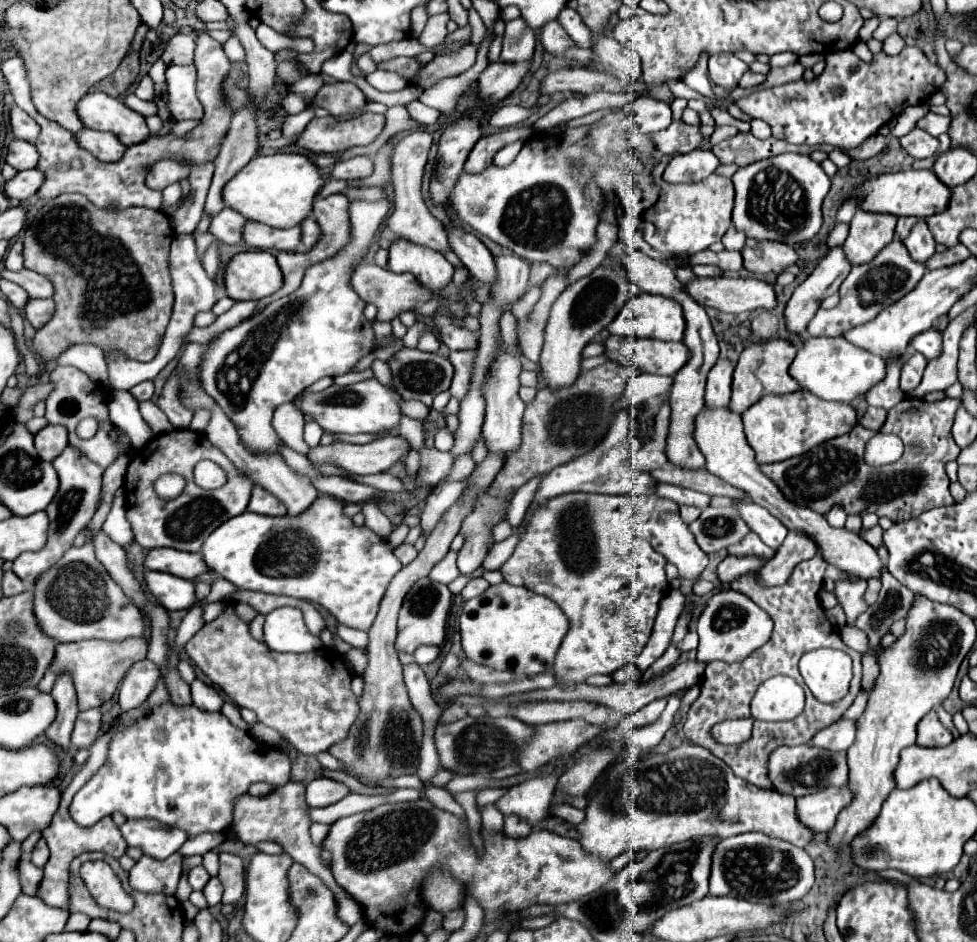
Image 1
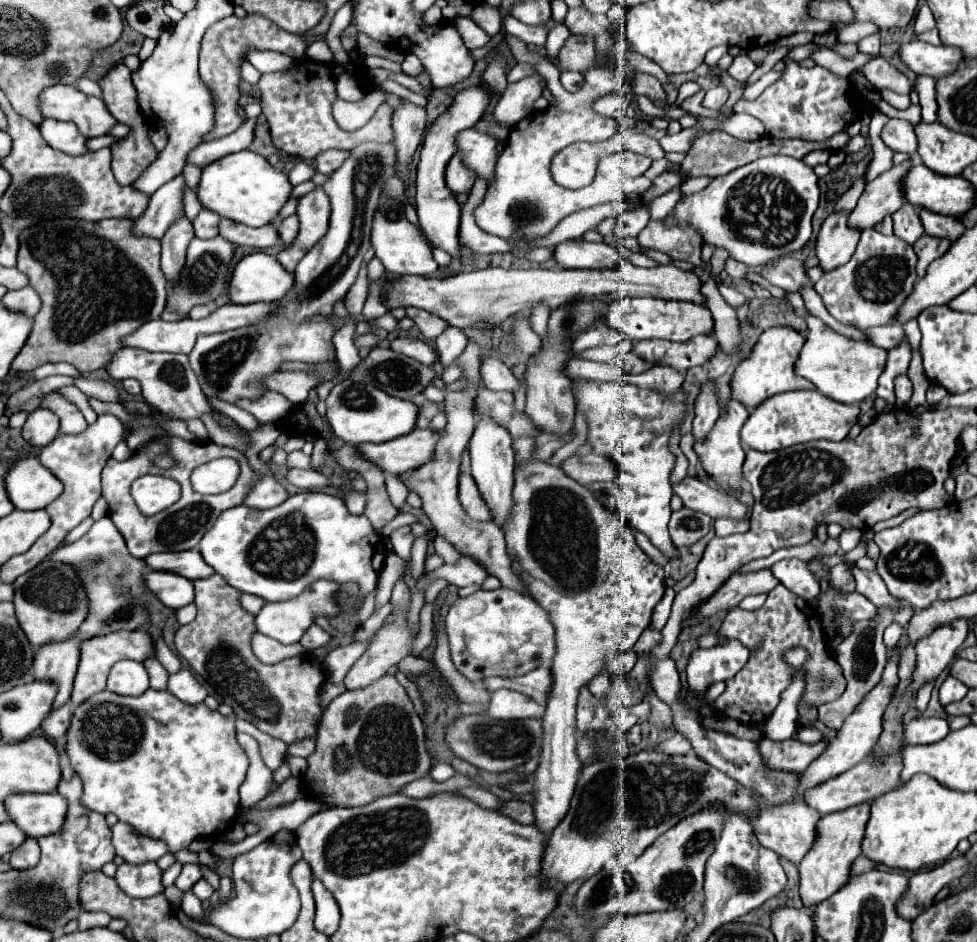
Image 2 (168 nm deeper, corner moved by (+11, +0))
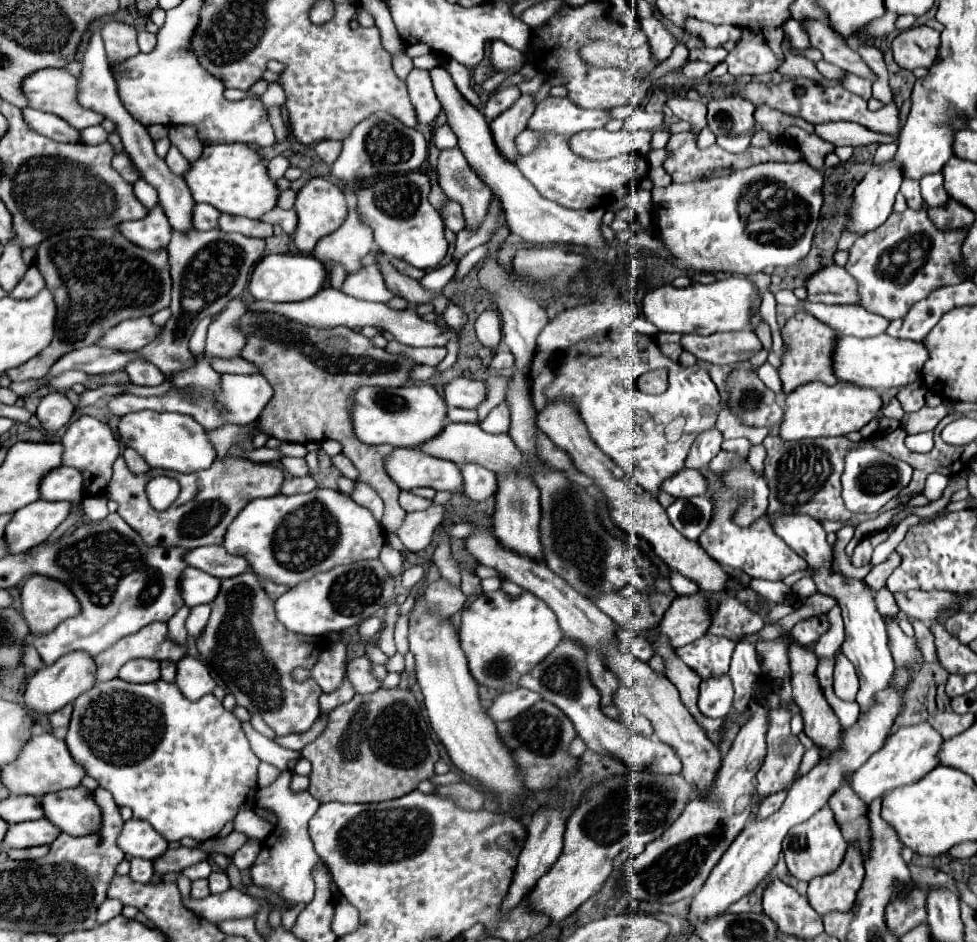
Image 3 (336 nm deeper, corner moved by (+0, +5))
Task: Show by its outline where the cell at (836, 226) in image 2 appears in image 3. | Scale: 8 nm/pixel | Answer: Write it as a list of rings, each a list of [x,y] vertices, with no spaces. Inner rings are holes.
[[[896,158],[882,162],[882,164],[874,164],[870,168],[870,172],[860,180],[860,184],[854,190],[854,198],[852,198],[852,206],[848,208],[850,212],[850,222],[846,224],[846,230],[850,232],[858,232],[860,236],[868,234],[870,230],[878,228],[880,224],[886,222],[886,218],[892,212],[892,204],[894,204],[894,196],[900,190],[904,176],[902,176],[902,166],[898,164]]]

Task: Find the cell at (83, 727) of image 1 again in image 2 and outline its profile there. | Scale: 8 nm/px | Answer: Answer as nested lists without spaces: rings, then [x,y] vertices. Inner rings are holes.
[[[65,703],[61,709],[51,711],[47,721],[43,721],[41,727],[47,733],[47,737],[61,739],[61,737],[67,735],[69,727],[71,727],[71,717],[73,717],[73,707],[69,703]]]

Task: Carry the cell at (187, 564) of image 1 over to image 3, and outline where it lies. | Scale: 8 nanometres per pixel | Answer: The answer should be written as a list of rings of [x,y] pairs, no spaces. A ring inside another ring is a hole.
[[[206,546],[194,548],[186,554],[186,562],[206,572],[236,572],[236,574],[214,574],[214,576],[238,576],[250,570],[250,564],[242,556],[228,554],[224,546]]]

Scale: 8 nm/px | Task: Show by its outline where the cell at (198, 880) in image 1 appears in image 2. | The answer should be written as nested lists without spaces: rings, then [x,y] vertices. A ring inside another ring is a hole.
[[[183,865],[183,871],[181,871],[181,875],[177,877],[175,885],[177,885],[181,891],[189,891],[199,879],[201,879],[201,871],[199,871],[197,865]]]

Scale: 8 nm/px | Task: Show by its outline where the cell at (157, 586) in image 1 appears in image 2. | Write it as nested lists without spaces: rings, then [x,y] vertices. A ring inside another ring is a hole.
[[[149,571],[145,575],[147,589],[169,609],[181,609],[189,603],[193,603],[195,591],[193,591],[193,581],[179,577],[175,573],[165,573],[165,571]]]

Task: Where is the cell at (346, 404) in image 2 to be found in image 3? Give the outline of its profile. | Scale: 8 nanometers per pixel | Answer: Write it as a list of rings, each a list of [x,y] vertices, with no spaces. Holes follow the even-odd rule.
[[[408,384],[400,388],[374,388],[364,386],[354,394],[352,422],[356,436],[366,444],[388,444],[388,446],[410,446],[424,444],[436,438],[448,418],[448,406],[444,398],[428,384]]]

